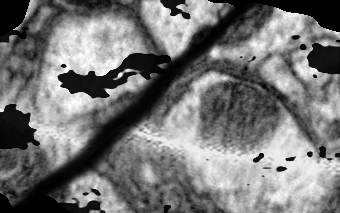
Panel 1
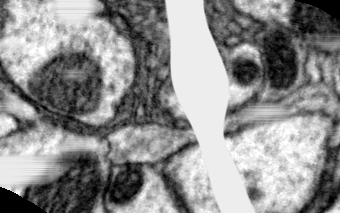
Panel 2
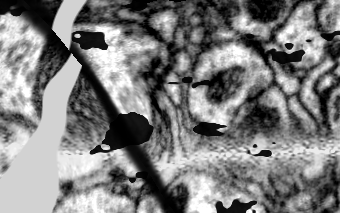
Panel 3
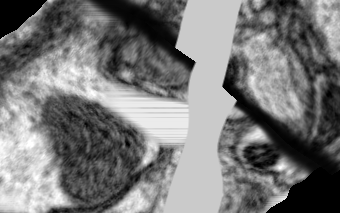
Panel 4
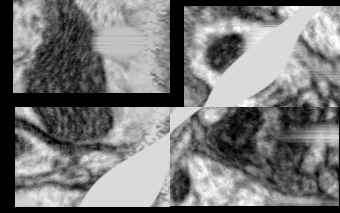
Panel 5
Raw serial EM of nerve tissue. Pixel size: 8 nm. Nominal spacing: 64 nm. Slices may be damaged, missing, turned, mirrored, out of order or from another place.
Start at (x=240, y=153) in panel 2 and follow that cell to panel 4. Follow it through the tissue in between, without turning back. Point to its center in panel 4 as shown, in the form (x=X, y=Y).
(x=271, y=82)

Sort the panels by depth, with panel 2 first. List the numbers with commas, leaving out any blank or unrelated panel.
2, 1, 4, 3, 5

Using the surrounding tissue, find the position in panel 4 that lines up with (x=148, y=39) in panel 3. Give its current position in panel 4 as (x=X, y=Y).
(x=98, y=25)

